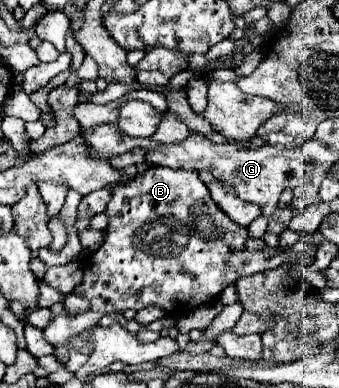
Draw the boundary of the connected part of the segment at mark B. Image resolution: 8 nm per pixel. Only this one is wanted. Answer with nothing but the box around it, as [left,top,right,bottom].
[44,168,314,346]

